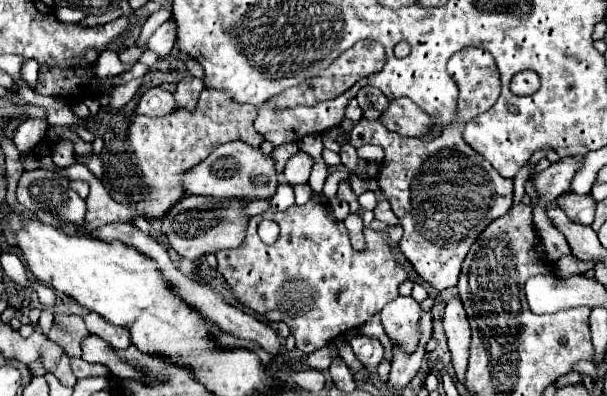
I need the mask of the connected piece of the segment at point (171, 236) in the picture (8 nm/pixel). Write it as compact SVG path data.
M185 197L163 215L161 229L163 229L163 235L169 239L169 245L181 257L195 261L207 253L217 253L221 249L237 247L245 237L245 225L247 225L247 219L241 217L241 203L239 201L215 201L213 197Z

